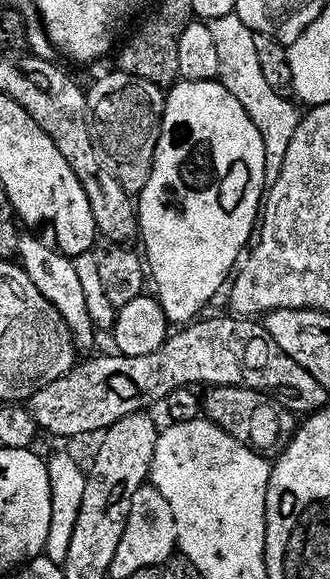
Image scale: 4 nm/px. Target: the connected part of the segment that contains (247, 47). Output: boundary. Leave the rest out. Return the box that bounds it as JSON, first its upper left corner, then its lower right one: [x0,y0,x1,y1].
[217,28,300,172]

